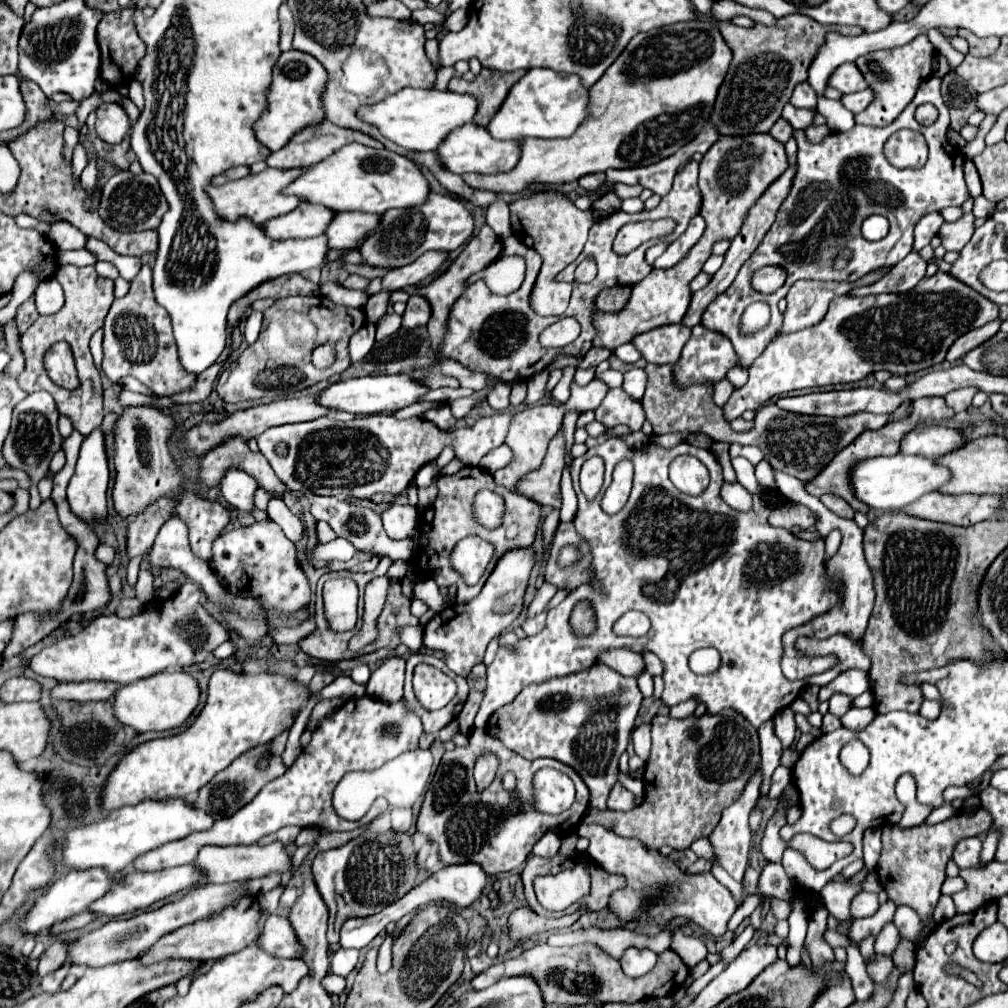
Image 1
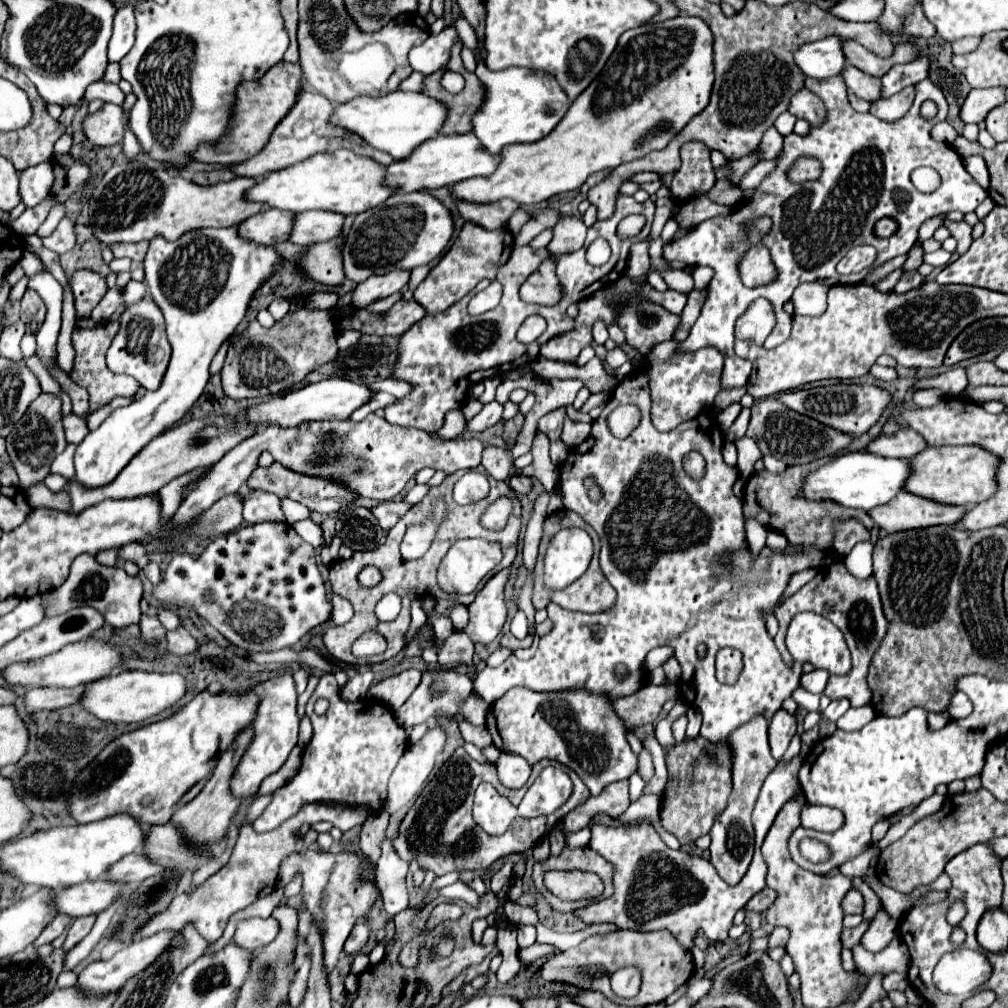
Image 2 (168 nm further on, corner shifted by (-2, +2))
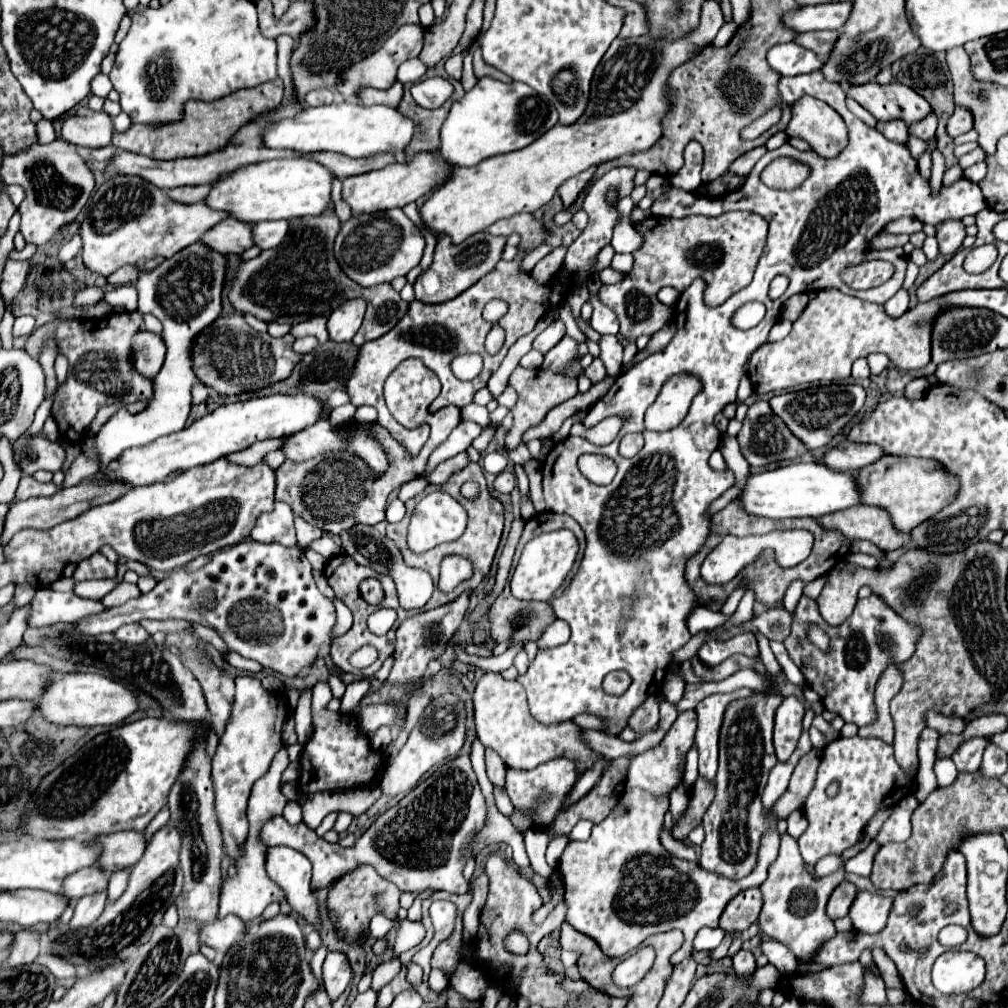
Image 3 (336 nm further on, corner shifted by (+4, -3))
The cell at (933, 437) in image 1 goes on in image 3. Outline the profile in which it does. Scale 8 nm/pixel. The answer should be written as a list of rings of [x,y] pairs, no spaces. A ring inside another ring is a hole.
[[[842,441],[824,455],[824,463],[838,471],[858,471],[884,457],[880,445]]]

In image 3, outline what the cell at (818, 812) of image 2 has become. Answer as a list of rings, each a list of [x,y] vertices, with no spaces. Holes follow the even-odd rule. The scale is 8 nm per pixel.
[[[800,809],[794,811],[786,821],[788,821],[788,829],[786,829],[786,831],[788,831],[794,839],[798,839],[798,837],[806,831],[806,827],[808,827],[808,819],[806,819],[806,815],[804,815]]]

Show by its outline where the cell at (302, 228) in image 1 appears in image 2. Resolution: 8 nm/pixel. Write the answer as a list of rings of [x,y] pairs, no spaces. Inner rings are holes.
[[[268,208],[240,222],[238,234],[242,234],[242,238],[248,238],[256,244],[274,246],[278,242],[288,240],[288,232],[292,230],[292,220],[294,220],[292,212]]]

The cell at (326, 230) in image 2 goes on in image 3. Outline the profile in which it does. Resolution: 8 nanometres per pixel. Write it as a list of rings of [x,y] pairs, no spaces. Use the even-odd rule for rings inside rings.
[[[266,221],[266,223],[256,223],[254,227],[254,243],[260,249],[270,249],[278,247],[288,233],[288,221]]]

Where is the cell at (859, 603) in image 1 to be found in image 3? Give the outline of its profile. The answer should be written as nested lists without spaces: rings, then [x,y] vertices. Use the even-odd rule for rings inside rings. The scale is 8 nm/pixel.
[[[802,595],[792,615],[790,635],[782,643],[790,659],[804,673],[806,683],[820,695],[822,705],[828,711],[838,713],[846,723],[856,723],[858,727],[862,727],[874,721],[872,695],[874,695],[876,681],[880,679],[880,675],[890,663],[906,661],[908,655],[914,653],[914,643],[918,635],[920,635],[918,627],[906,623],[902,617],[890,611],[890,607],[886,607],[882,599],[878,599],[876,595],[870,595],[868,599],[858,599],[852,617],[848,617],[838,627],[828,625],[820,617],[816,599]],[[810,623],[818,623],[830,635],[828,655],[820,653],[816,647],[810,647],[810,643],[806,641],[804,633]]]

